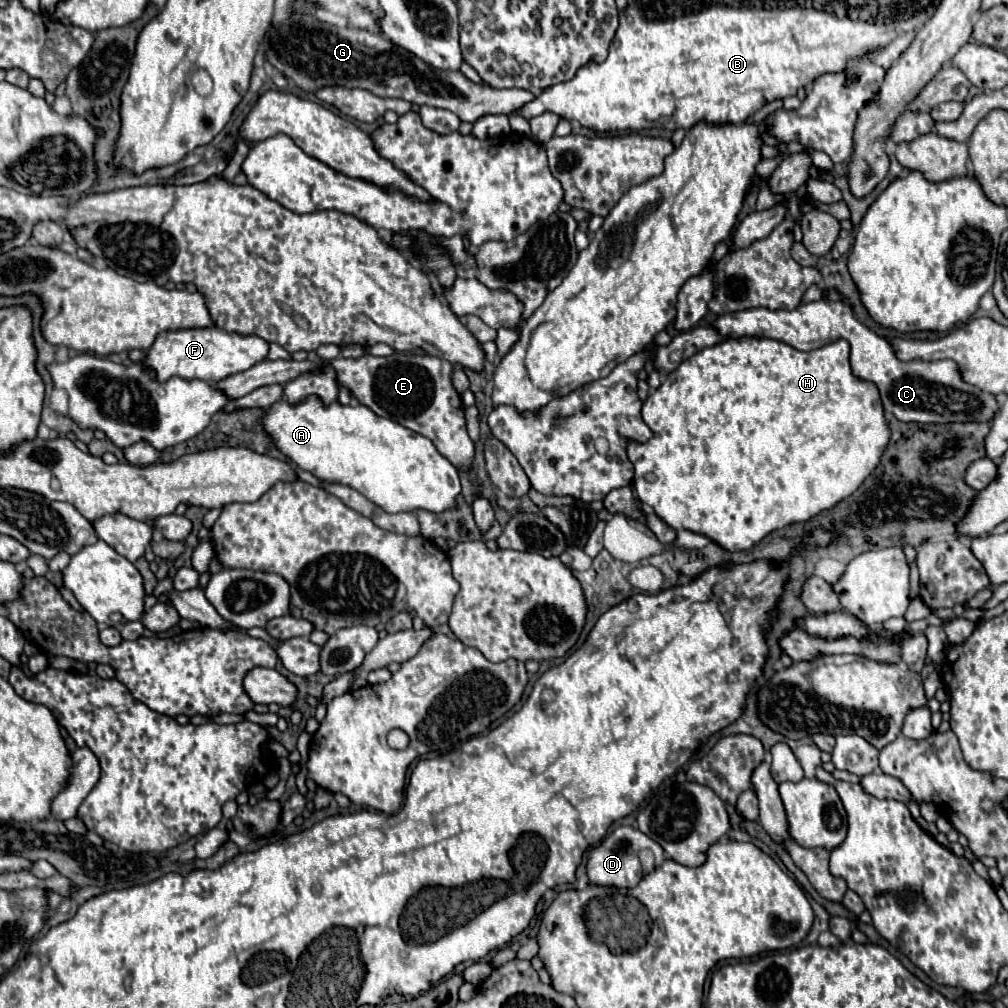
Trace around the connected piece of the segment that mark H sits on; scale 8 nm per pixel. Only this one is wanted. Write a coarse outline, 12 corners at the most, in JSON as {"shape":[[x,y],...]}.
{"shape":[[724,340],[642,408],[634,490],[728,552],[848,498],[890,428],[848,342]]}

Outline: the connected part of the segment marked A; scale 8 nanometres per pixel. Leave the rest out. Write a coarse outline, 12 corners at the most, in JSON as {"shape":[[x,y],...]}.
{"shape":[[274,402],[272,444],[386,512],[444,512],[460,478],[368,406]]}

